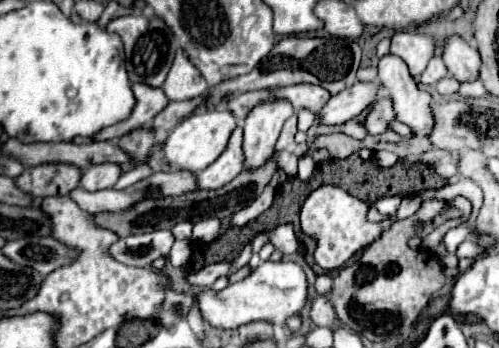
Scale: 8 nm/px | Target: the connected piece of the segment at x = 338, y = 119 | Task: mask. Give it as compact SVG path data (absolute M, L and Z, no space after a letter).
M355 83L341 93L333 95L317 115L321 125L341 125L361 111L365 111L377 97L377 87L373 83Z

